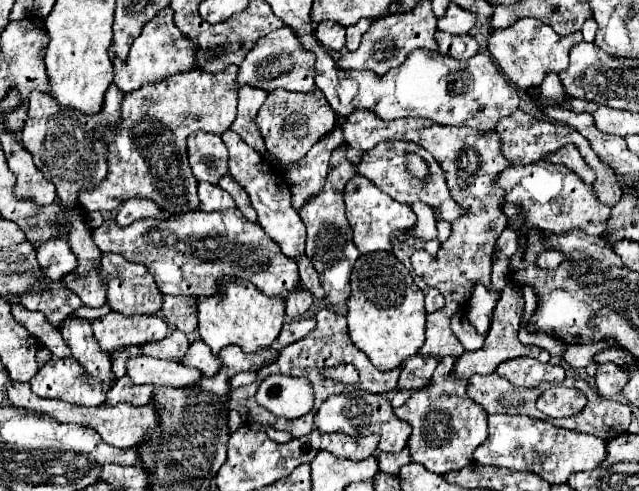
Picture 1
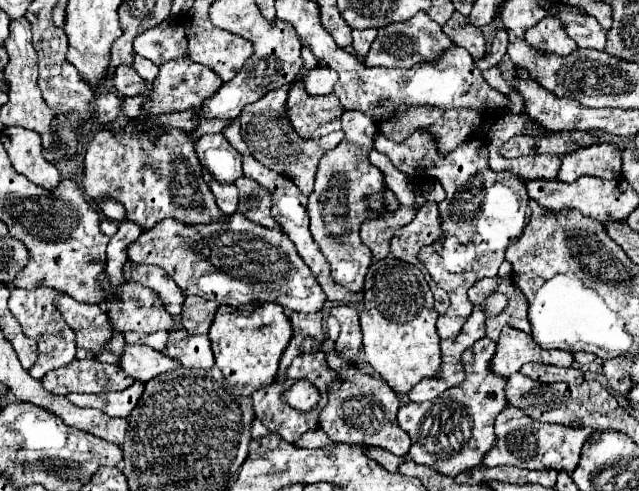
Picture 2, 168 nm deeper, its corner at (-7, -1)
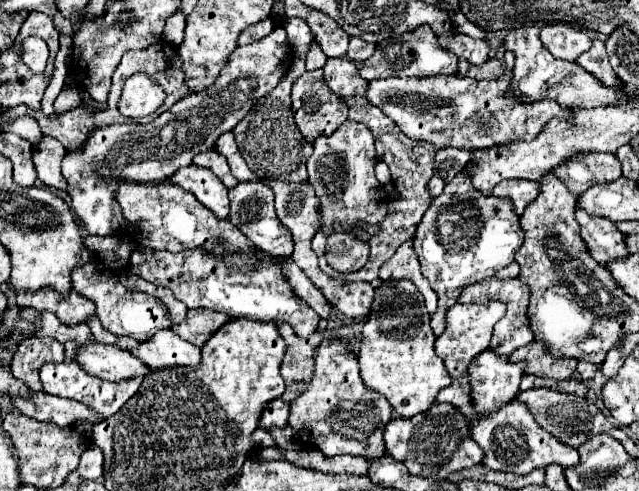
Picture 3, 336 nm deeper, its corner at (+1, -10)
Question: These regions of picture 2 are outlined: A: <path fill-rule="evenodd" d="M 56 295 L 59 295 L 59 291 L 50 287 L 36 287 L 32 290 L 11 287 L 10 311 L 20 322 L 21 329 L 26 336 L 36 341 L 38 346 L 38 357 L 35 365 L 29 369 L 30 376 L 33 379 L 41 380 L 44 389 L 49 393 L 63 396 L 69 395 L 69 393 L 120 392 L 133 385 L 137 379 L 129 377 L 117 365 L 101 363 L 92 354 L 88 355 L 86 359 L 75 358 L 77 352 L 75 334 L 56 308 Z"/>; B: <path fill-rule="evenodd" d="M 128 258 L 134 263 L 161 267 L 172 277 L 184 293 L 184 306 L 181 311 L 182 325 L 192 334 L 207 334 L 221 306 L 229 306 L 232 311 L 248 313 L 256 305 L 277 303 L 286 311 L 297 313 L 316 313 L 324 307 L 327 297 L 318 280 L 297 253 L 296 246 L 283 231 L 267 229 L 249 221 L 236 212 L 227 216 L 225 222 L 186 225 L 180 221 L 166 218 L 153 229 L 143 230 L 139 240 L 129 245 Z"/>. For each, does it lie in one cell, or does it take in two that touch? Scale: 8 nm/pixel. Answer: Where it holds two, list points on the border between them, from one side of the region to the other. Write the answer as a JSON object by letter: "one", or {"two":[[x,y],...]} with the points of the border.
{"A":{"two":[[75,358],[50,369],[41,380]]},"B":{"two":[[185,296],[202,296],[214,300],[220,306]]}}

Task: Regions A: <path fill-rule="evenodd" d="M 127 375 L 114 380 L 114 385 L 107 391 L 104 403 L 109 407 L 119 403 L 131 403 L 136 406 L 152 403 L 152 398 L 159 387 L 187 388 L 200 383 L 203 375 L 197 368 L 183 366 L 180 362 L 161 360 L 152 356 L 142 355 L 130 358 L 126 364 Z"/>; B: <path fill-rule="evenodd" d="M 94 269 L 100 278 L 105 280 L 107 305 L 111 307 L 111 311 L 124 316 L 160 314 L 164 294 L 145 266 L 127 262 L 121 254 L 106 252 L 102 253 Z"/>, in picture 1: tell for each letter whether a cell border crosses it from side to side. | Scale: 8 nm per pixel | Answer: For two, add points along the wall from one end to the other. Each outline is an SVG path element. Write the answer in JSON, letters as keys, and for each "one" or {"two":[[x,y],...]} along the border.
{"A":{"two":[[127,374],[134,383],[149,384],[156,388]]},"B":"one"}

